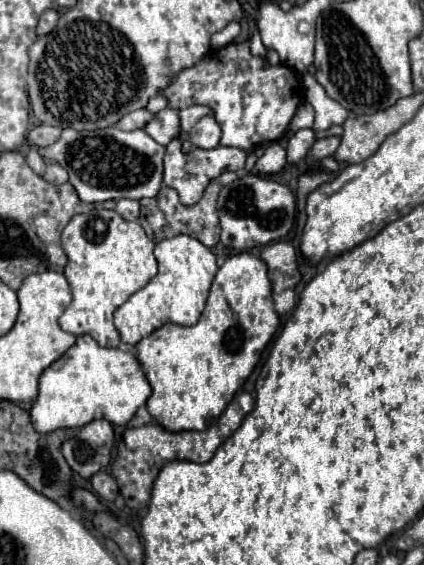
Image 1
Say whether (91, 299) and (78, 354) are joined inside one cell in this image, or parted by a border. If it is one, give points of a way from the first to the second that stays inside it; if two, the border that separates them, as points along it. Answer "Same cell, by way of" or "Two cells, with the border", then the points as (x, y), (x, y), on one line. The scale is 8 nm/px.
Two cells, with the border (77, 336), (91, 335), (101, 347), (120, 348), (122, 346)

